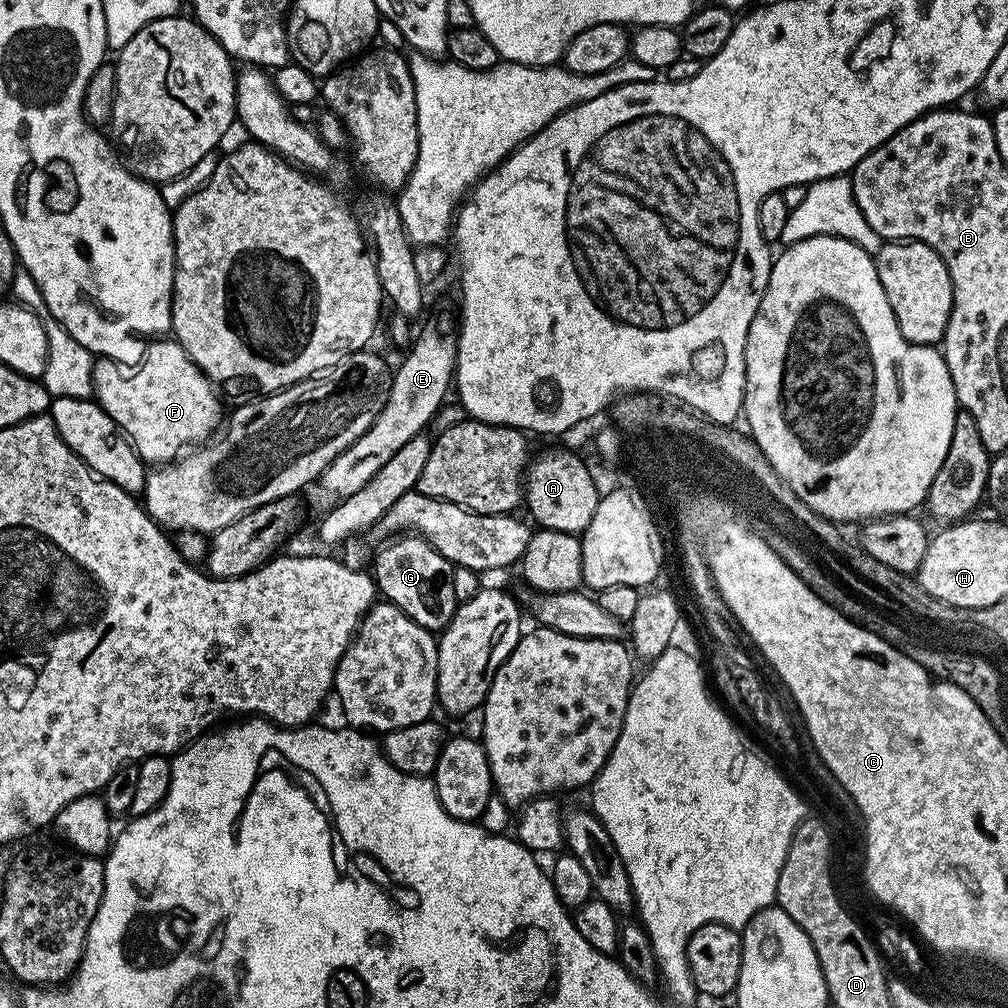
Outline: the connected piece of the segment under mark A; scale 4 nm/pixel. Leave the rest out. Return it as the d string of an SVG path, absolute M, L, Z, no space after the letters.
M552 448L529 463L522 481L522 500L528 504L528 512L537 520L541 529L583 534L594 518L601 489L596 489L592 472L572 452L564 448Z

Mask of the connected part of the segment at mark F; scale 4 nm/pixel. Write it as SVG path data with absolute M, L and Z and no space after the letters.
M174 338L153 339L147 345L146 358L131 370L125 370L114 360L97 359L92 366L92 391L96 403L114 418L120 431L132 441L132 447L148 466L175 461L181 455L180 448L186 447L191 440L203 442L209 439L218 428L221 397L212 381L204 377L199 366Z

